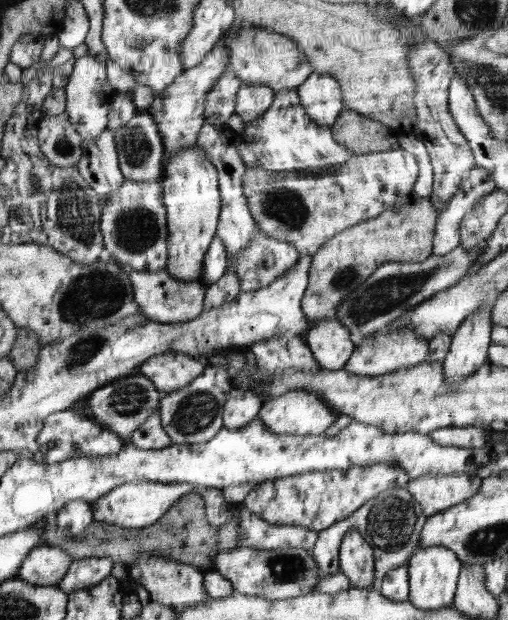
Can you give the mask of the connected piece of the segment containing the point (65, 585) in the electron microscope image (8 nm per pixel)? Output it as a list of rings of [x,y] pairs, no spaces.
[[[92,557],[73,560],[67,574],[56,586],[62,591],[72,592],[95,586],[111,575],[114,562],[107,557]]]

